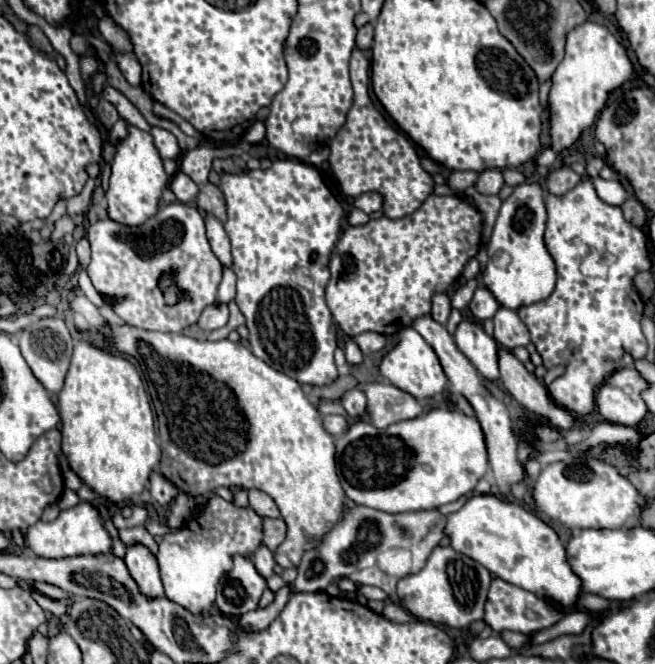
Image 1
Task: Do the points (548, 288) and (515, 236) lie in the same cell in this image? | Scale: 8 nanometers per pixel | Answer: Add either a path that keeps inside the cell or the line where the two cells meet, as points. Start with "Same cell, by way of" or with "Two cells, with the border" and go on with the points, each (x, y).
Same cell, by way of (538, 278)

